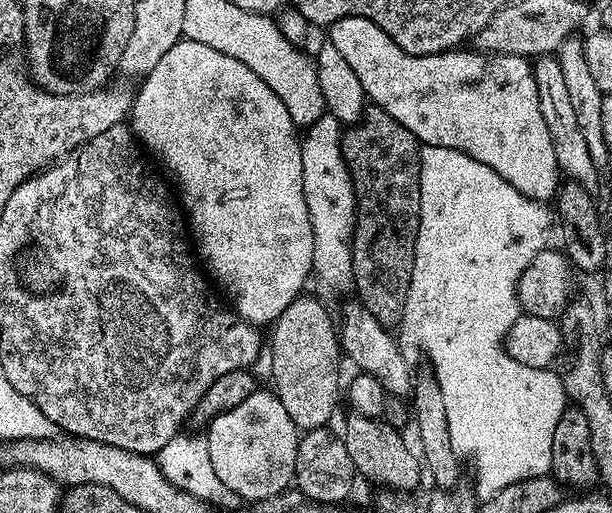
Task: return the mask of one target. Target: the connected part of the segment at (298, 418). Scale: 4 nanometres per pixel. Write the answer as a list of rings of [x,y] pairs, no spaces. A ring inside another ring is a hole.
[[[301,294],[282,310],[282,314],[271,325],[272,331],[272,380],[276,383],[274,395],[280,399],[286,414],[295,422],[297,429],[311,430],[323,428],[336,412],[336,403],[342,400],[342,380],[340,384],[340,360],[342,351],[338,335],[338,324],[328,308],[320,300],[309,294]]]

